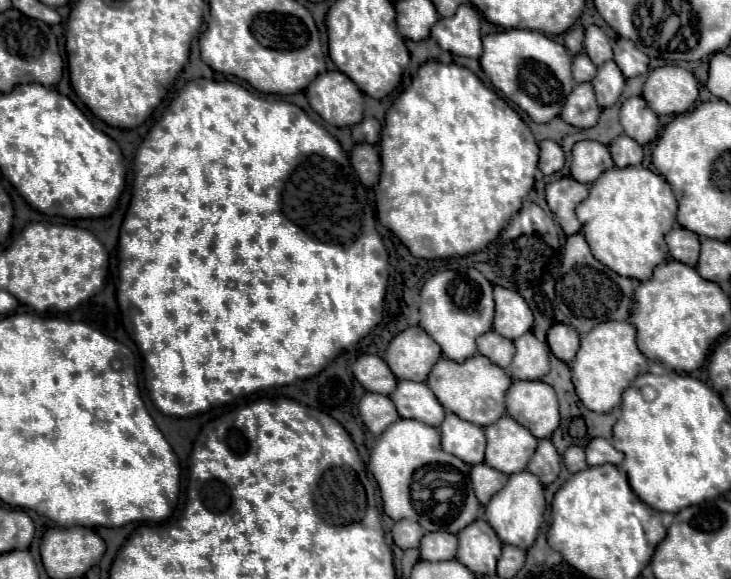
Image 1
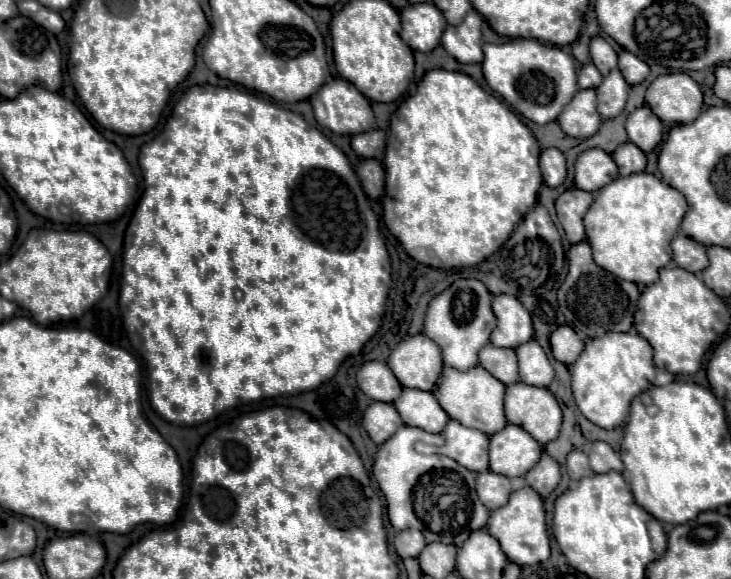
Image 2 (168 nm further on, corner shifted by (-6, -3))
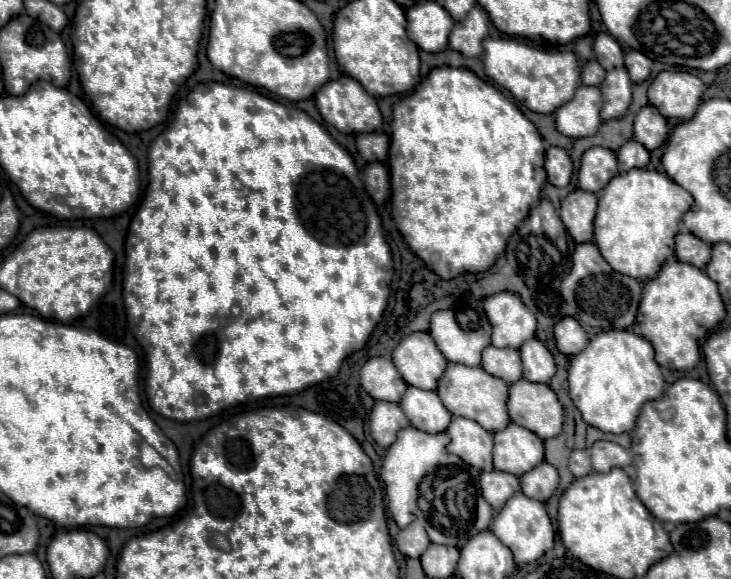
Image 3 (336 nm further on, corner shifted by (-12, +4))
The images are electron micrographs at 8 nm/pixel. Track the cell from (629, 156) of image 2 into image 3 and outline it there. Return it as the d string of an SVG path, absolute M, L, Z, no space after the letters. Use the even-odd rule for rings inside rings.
M634 139L626 141L616 151L616 155L618 155L618 167L620 167L620 171L630 171L634 167L646 167L648 161L650 161L648 149L644 149L644 145L640 145Z

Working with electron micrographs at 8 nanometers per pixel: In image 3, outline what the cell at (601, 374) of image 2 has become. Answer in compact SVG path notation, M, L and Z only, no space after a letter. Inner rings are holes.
M618 329L598 333L582 353L570 359L568 383L570 397L584 421L606 433L630 431L640 407L664 393L664 377L654 361L652 343L642 335Z

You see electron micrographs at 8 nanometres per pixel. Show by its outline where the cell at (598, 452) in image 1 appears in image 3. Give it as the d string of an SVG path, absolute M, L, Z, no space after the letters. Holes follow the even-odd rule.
M596 441L590 449L594 471L606 473L612 467L628 467L632 465L632 455L628 449L612 443L612 441Z

